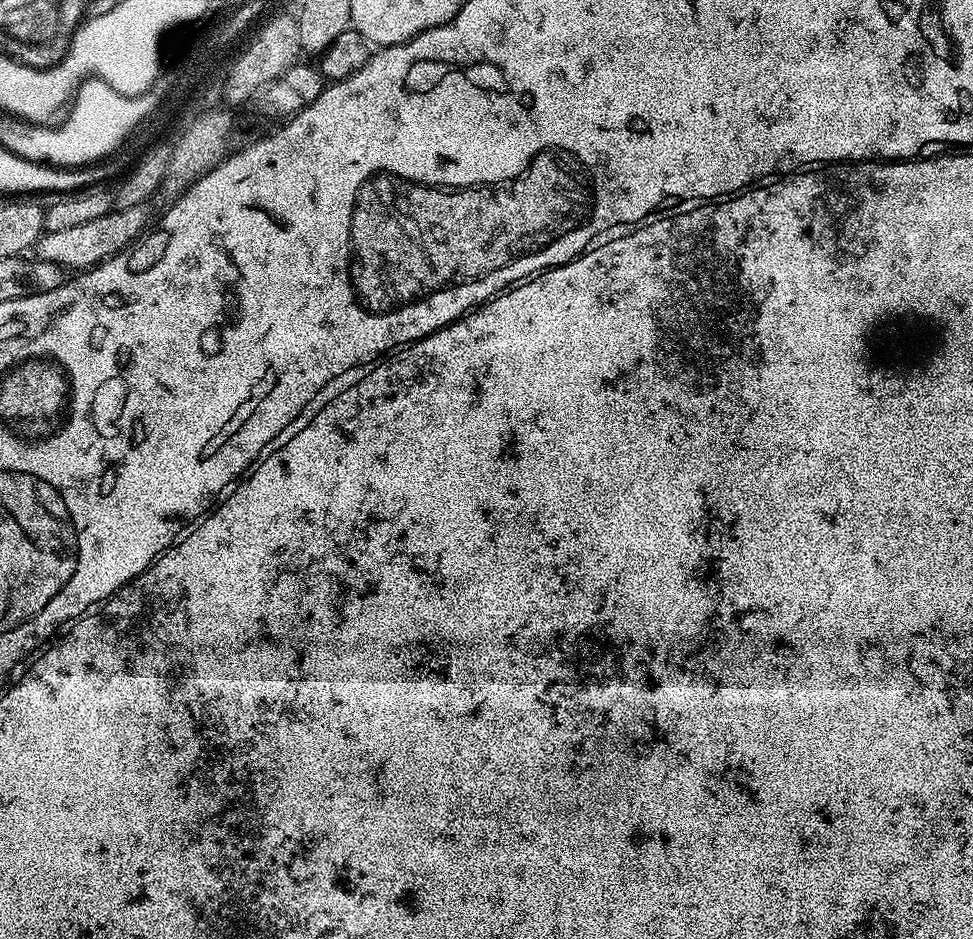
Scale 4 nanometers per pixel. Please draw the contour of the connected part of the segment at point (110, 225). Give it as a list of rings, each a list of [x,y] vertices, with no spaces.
[[[143,204],[125,209],[113,207],[111,212],[102,214],[102,218],[93,218],[83,226],[73,226],[71,230],[57,232],[45,231],[34,245],[35,255],[46,262],[59,264],[65,270],[95,268],[97,264],[116,256],[129,244],[140,239],[142,233],[149,227],[147,210]]]

